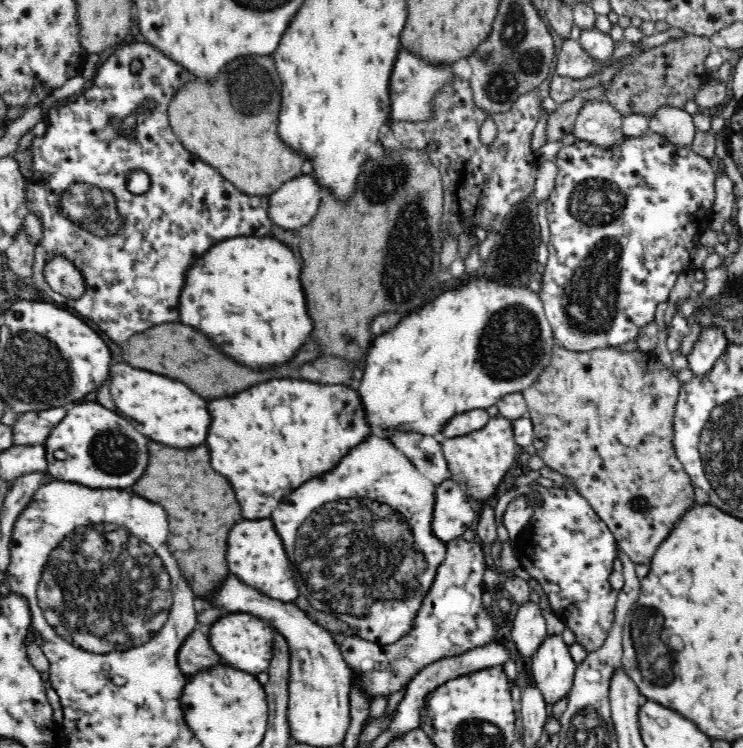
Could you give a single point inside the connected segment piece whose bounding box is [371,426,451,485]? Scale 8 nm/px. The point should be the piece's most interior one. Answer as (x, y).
(425, 453)

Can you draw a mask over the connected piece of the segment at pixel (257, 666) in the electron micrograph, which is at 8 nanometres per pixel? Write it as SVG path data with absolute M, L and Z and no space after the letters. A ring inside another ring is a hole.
M242 612L242 614L228 614L214 621L211 626L210 634L207 635L210 644L222 660L232 664L232 668L252 675L267 673L274 656L274 631L268 621Z

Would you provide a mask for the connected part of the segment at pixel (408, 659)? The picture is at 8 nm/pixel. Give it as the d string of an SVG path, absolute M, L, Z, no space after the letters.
M458 536L445 545L445 557L406 636L394 644L380 645L352 634L339 646L344 661L354 673L354 681L362 681L364 693L372 700L377 696L388 699L392 694L406 689L415 675L439 659L460 656L472 648L500 640L492 613L484 612L482 605L482 576L489 566L487 551L477 538L466 541Z

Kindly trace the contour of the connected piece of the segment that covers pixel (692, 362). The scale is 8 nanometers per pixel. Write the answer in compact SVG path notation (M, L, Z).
M700 329L697 341L687 356L688 367L696 376L706 376L720 354L726 350L726 337L720 329Z

